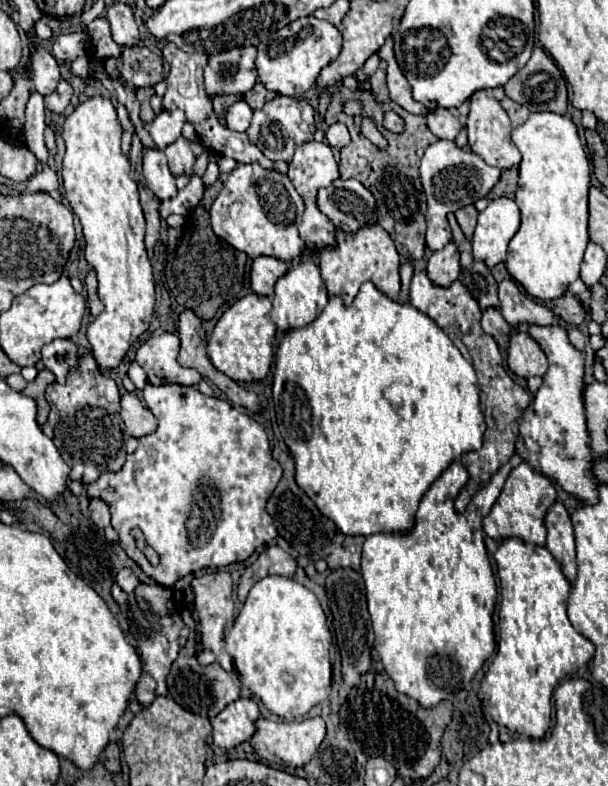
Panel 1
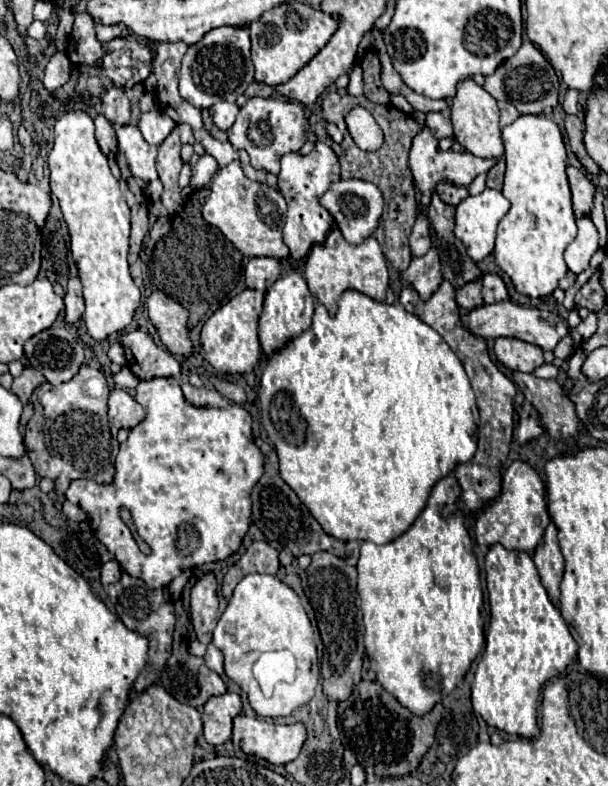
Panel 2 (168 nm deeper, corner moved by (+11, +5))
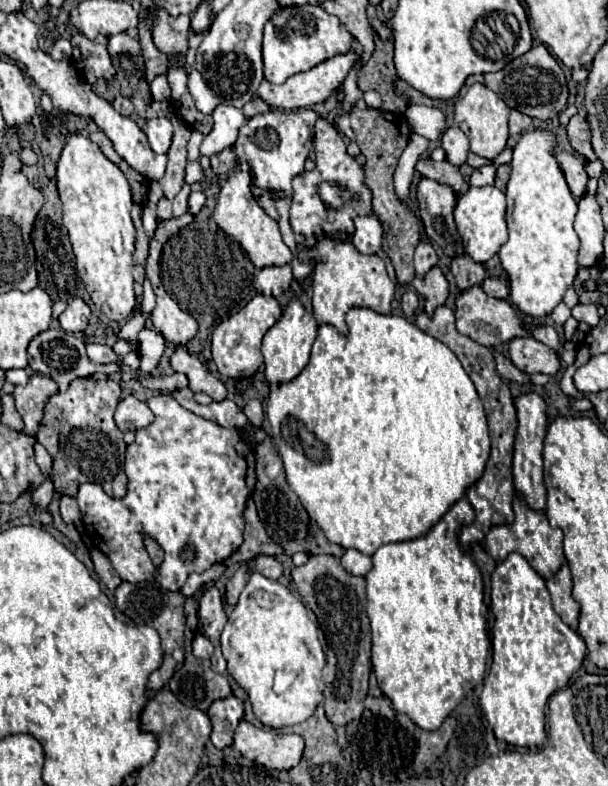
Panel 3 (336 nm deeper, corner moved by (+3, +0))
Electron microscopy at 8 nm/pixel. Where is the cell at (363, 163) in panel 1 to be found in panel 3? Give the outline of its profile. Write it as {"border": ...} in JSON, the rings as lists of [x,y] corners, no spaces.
{"border":[[[354,108],[348,116],[338,116],[336,124],[338,124],[340,132],[344,132],[348,140],[354,140],[360,146],[360,152],[366,156],[364,172],[366,172],[366,182],[374,196],[374,200],[372,200],[374,212],[384,228],[384,252],[392,258],[398,284],[406,286],[414,280],[412,256],[414,256],[414,248],[420,242],[420,224],[418,224],[416,216],[408,210],[408,206],[396,198],[392,176],[394,176],[394,168],[398,164],[398,158],[408,144],[410,126],[402,114],[392,114],[392,112],[374,110],[374,108],[366,108],[366,110]]]}

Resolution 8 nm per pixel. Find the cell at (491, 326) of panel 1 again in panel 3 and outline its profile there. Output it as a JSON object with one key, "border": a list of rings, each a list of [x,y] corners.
{"border":[[[468,254],[454,256],[450,270],[452,270],[460,290],[466,290],[466,288],[470,288],[474,284],[482,284],[484,278],[486,278],[486,270],[482,268],[482,264],[474,262]]]}

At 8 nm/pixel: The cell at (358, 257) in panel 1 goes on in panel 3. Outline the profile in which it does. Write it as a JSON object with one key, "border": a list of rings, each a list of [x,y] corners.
{"border":[[[322,238],[308,250],[308,256],[314,260],[312,308],[318,324],[332,324],[340,334],[346,336],[348,328],[344,316],[350,308],[370,308],[380,314],[390,314],[396,286],[388,278],[384,260],[378,254],[364,256],[352,246],[352,242]]]}

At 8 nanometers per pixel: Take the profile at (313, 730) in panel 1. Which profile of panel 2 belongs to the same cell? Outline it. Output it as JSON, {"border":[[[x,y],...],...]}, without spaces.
{"border":[[[238,715],[234,721],[234,729],[232,729],[234,745],[238,745],[246,755],[256,755],[260,759],[266,759],[272,765],[286,765],[286,763],[294,761],[306,741],[306,737],[308,737],[308,729],[304,723],[278,725],[278,723],[272,723],[266,719],[246,717],[246,715]]]}

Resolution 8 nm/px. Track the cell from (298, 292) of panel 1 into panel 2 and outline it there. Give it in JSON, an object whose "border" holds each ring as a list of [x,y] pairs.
{"border":[[[290,271],[288,275],[274,281],[266,291],[264,311],[260,315],[260,327],[258,327],[258,337],[264,353],[266,355],[274,353],[276,349],[280,349],[280,345],[284,345],[284,341],[288,341],[288,337],[296,337],[304,329],[308,329],[308,325],[312,323],[312,313],[314,313],[314,297],[308,291],[302,273]]]}

